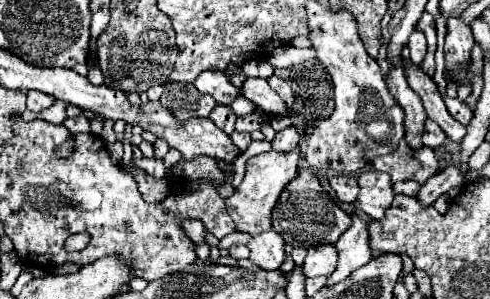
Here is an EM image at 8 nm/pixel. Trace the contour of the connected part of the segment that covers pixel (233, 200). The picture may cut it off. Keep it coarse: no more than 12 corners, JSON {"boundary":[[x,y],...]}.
{"boundary":[[299,151],[247,161],[225,199],[235,231],[271,229],[273,205],[297,175]]}

